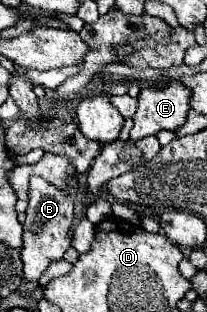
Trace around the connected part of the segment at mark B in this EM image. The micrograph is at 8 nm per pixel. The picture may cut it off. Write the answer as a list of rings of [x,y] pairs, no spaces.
[[[40,176],[30,178],[30,190],[28,190],[28,210],[26,210],[26,222],[24,222],[24,248],[22,248],[22,262],[24,262],[24,276],[26,280],[38,280],[48,268],[52,260],[58,260],[64,256],[64,252],[70,248],[70,234],[74,224],[74,204],[68,194],[64,194],[54,184],[46,182]]]

